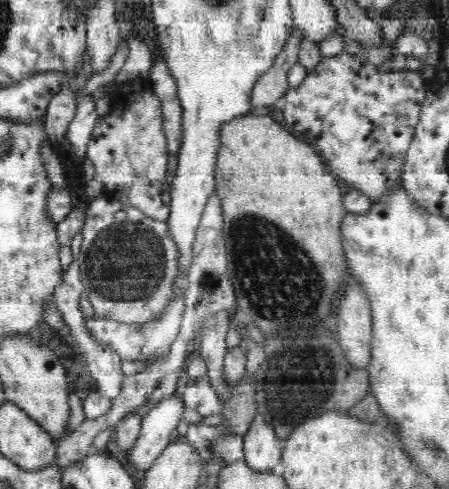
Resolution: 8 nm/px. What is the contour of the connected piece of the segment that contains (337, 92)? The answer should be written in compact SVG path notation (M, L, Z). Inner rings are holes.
M342 51L342 54L323 58L322 62L319 62L314 67L314 70L310 71L305 76L305 79L298 85L296 90L294 90L294 88L289 88L285 92L283 102L281 102L280 105L283 110L283 122L286 122L286 126L290 126L289 132L292 132L292 135L299 137L301 141L307 142L312 147L315 146L322 156L326 156L325 162L327 162L327 166L332 169L332 176L336 177L337 180L344 180L344 184L348 184L350 188L360 191L372 201L376 201L390 198L399 188L403 188L403 166L408 147L412 142L412 138L414 138L415 129L419 124L422 103L426 98L426 94L426 82L420 72L410 69L380 72L374 64L364 64L360 56L356 56L356 54L352 56L352 54L346 54L346 51Z

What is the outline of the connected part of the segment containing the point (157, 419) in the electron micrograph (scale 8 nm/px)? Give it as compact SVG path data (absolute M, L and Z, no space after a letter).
M172 394L143 416L136 446L126 451L134 469L146 471L156 462L157 456L173 440L178 422L184 418L185 408L183 398Z

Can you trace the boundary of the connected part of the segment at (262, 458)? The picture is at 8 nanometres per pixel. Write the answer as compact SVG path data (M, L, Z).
M256 417L243 436L244 460L257 472L276 471L284 445L275 428Z

